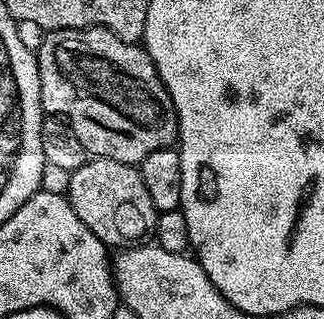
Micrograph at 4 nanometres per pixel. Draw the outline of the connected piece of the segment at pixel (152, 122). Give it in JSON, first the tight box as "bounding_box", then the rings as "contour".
{"bounding_box":[37,28,179,166],"contour":[[[56,28],[37,47],[41,102],[47,116],[58,116],[71,125],[88,157],[104,156],[113,162],[138,166],[153,150],[172,147],[179,138],[179,123],[169,90],[161,82],[147,49],[130,44],[107,28]]]}

